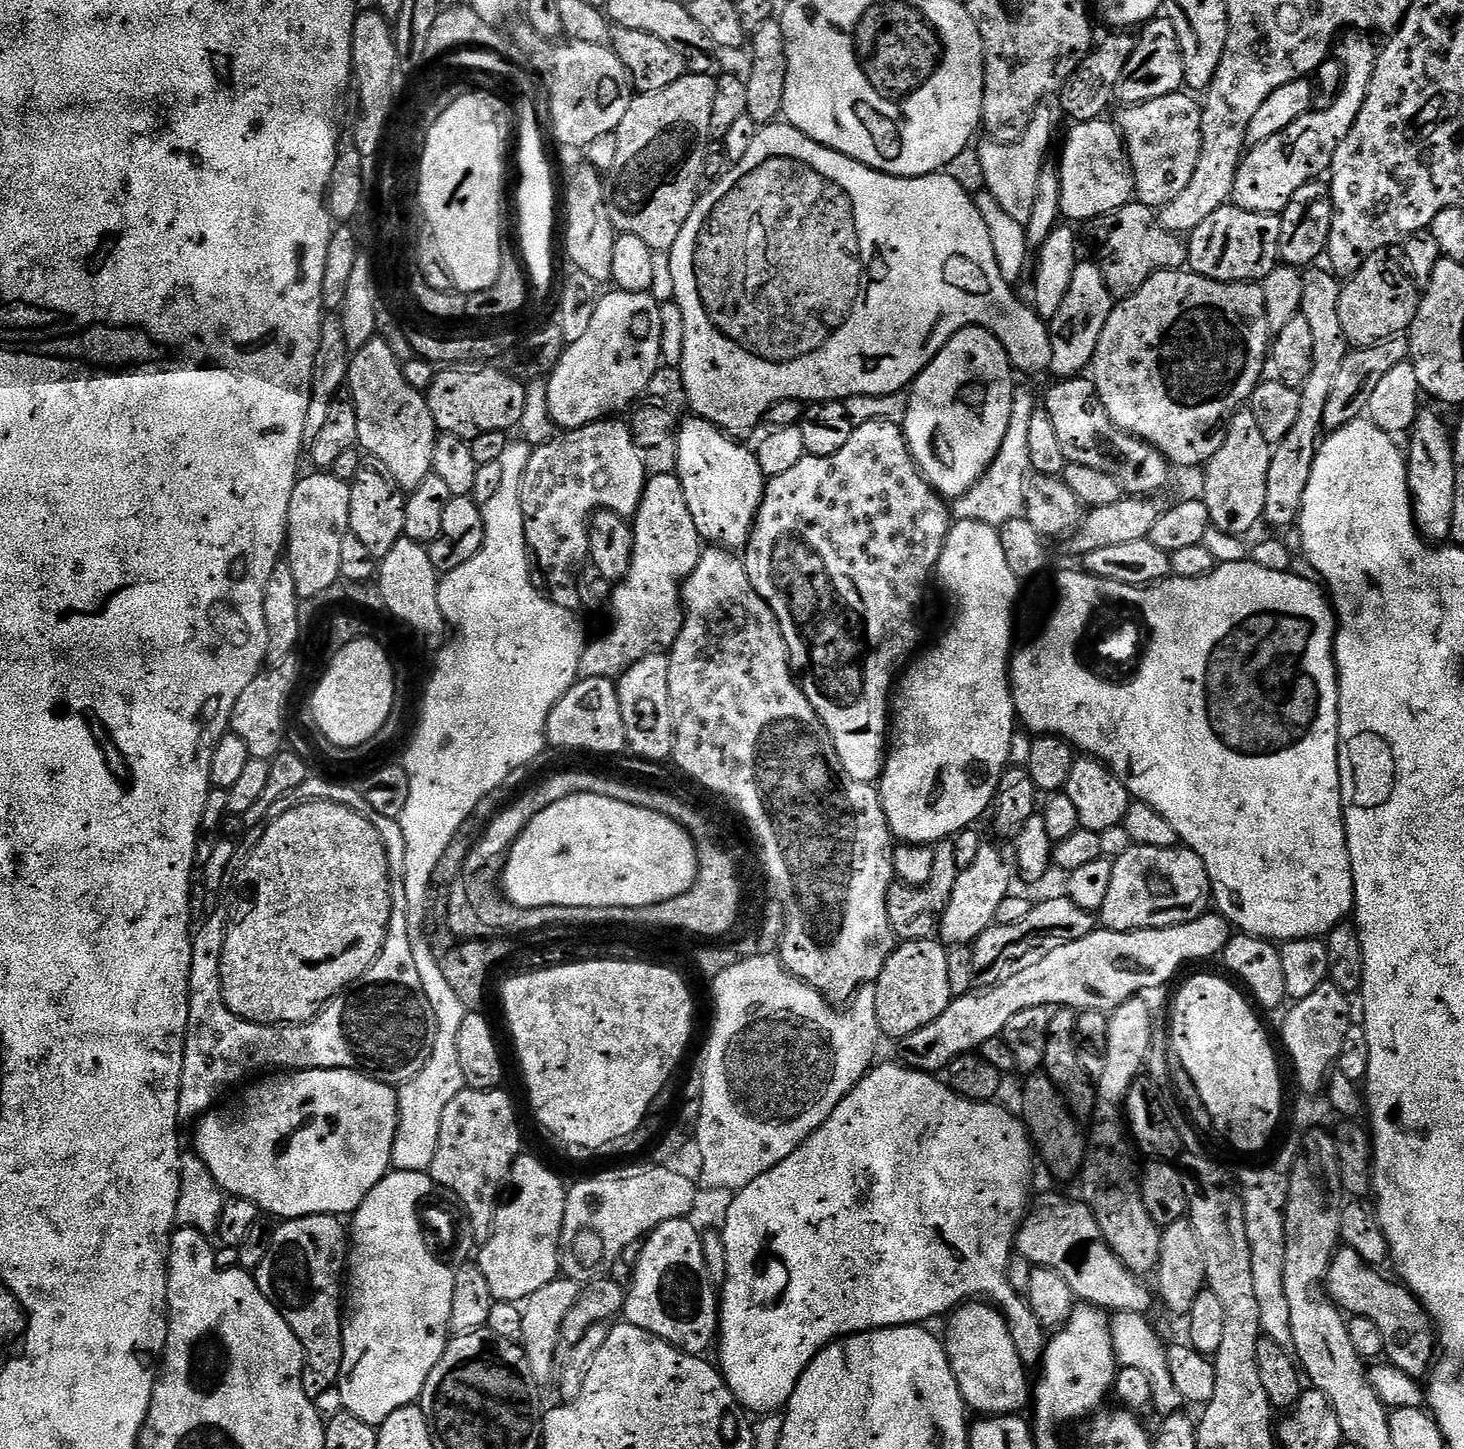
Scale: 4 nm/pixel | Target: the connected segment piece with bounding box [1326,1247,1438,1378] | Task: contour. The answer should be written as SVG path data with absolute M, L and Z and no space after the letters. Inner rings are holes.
M1341 1247L1328 1265L1326 1291L1329 1300L1349 1317L1361 1316L1377 1324L1384 1339L1383 1355L1387 1363L1411 1376L1427 1377L1434 1364L1432 1355L1438 1352L1437 1333L1418 1297L1413 1296L1403 1283L1392 1280L1387 1280L1380 1270L1358 1258L1354 1250Z

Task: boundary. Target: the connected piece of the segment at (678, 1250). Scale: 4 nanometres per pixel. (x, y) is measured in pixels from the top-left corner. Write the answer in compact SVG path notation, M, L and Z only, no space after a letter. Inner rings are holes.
M691 1219L662 1222L643 1241L644 1249L636 1260L636 1273L632 1276L632 1285L627 1285L624 1297L623 1319L638 1326L666 1343L681 1348L692 1356L704 1356L707 1348L717 1343L720 1310L718 1307L718 1288L708 1277L706 1258L702 1258L701 1229L692 1225Z

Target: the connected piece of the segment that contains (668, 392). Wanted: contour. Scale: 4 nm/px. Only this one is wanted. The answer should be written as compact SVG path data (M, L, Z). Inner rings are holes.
M665 366L657 368L656 373L650 378L646 395L631 409L631 412L632 437L642 454L642 466L648 475L675 473L678 458L676 430L680 427L681 419L686 412L684 380L680 376L680 369Z

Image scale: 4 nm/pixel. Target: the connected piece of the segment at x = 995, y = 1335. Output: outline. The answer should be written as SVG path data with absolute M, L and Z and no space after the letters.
M969 1302L955 1309L947 1320L942 1343L965 1405L973 1413L980 1412L976 1414L981 1417L1023 1413L1023 1408L1030 1404L1030 1380L1028 1384L1026 1365L1020 1360L999 1307L988 1302Z

